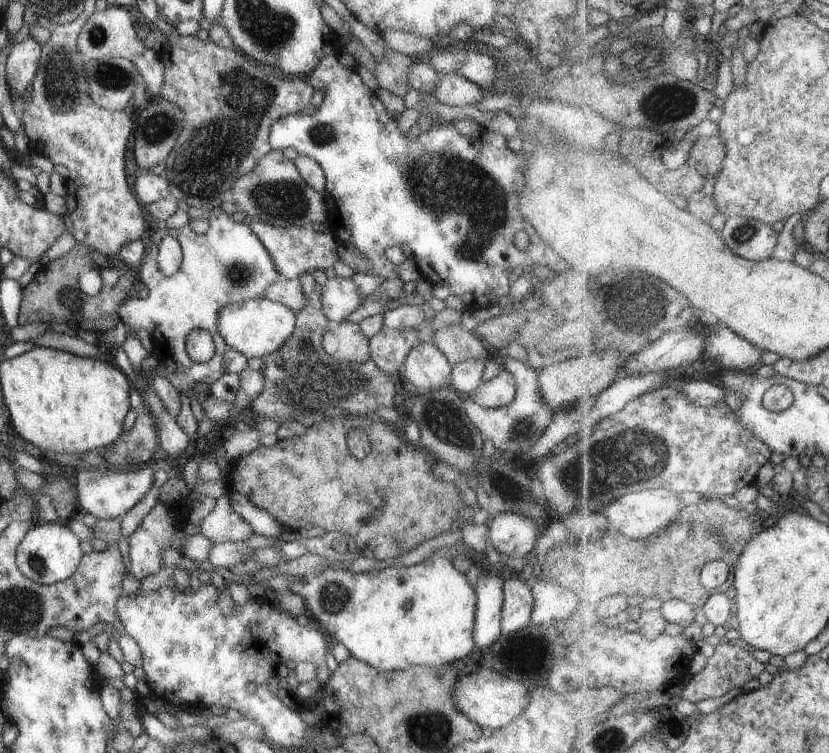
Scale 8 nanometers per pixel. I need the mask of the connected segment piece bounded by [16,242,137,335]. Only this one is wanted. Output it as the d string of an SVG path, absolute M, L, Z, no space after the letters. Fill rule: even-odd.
M77 243L61 257L41 265L33 275L31 281L22 288L22 299L16 318L17 325L40 322L49 324L57 322L66 324L74 331L89 330L94 334L101 334L105 330L112 330L119 324L116 308L127 298L131 290L135 270L130 269L123 261L113 257L106 257L87 245ZM115 267L120 276L114 286L102 286L97 294L86 295L77 286L77 277L91 269Z

